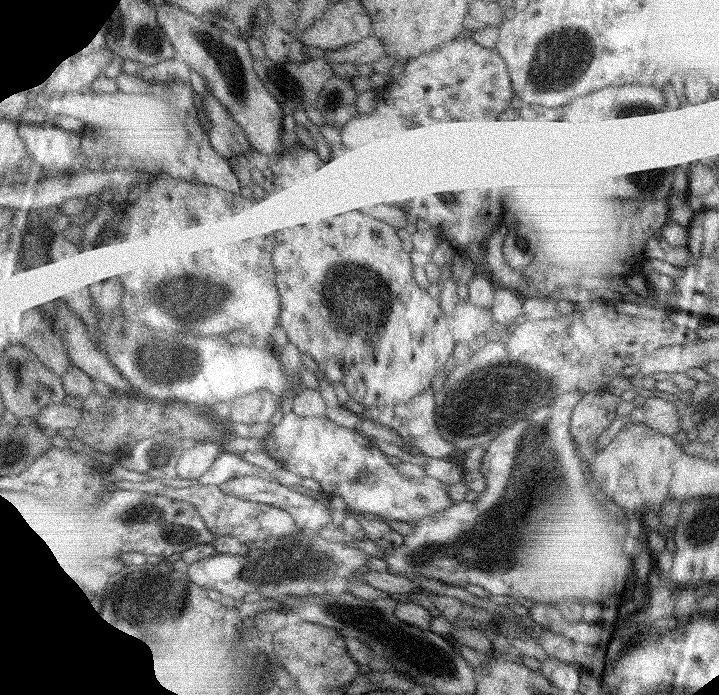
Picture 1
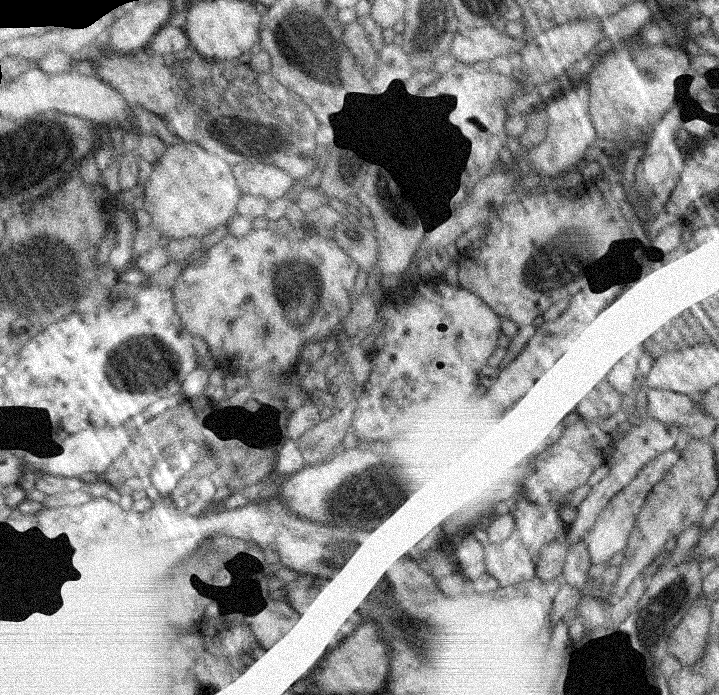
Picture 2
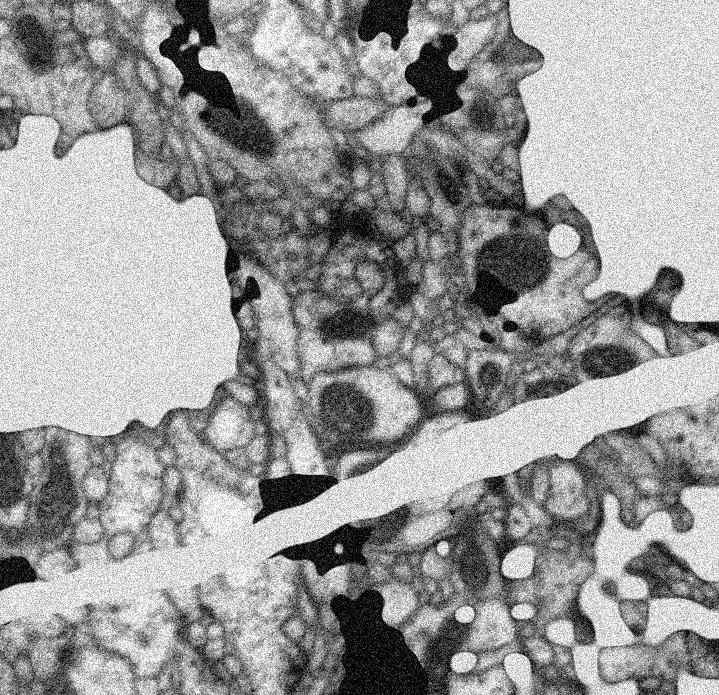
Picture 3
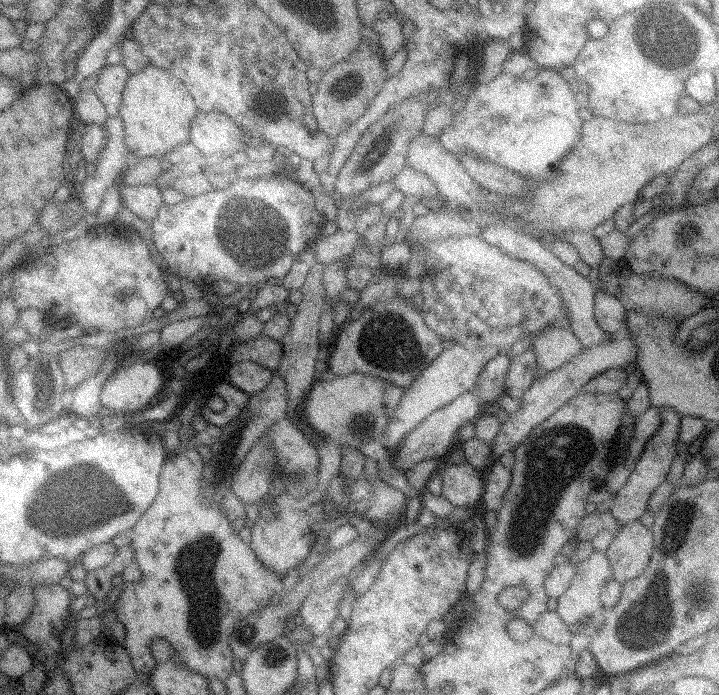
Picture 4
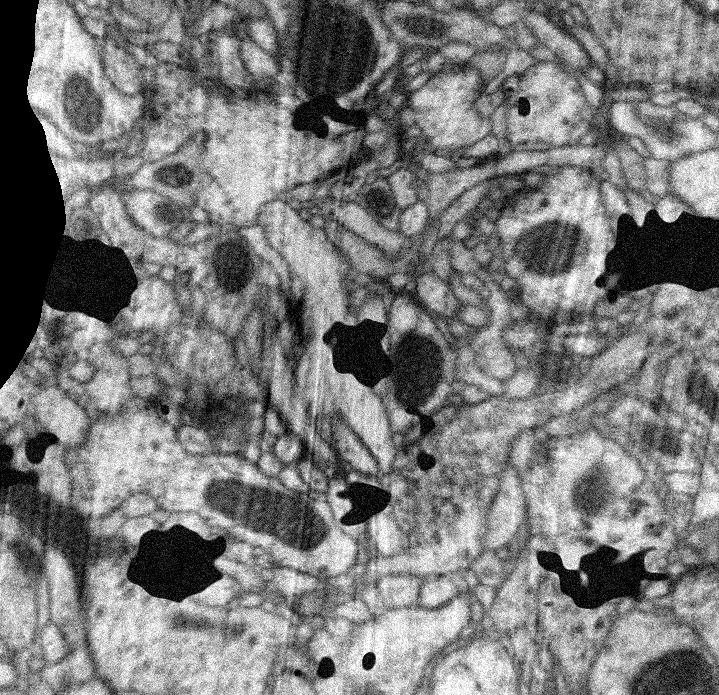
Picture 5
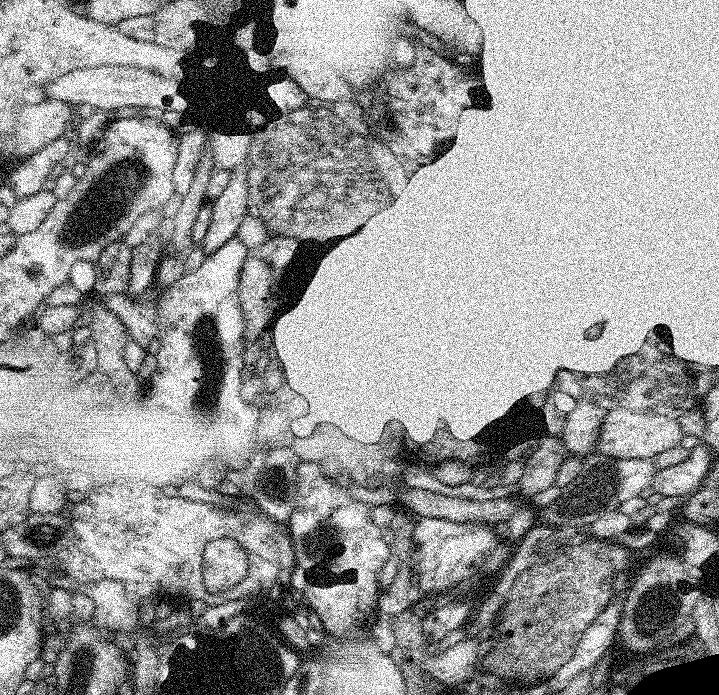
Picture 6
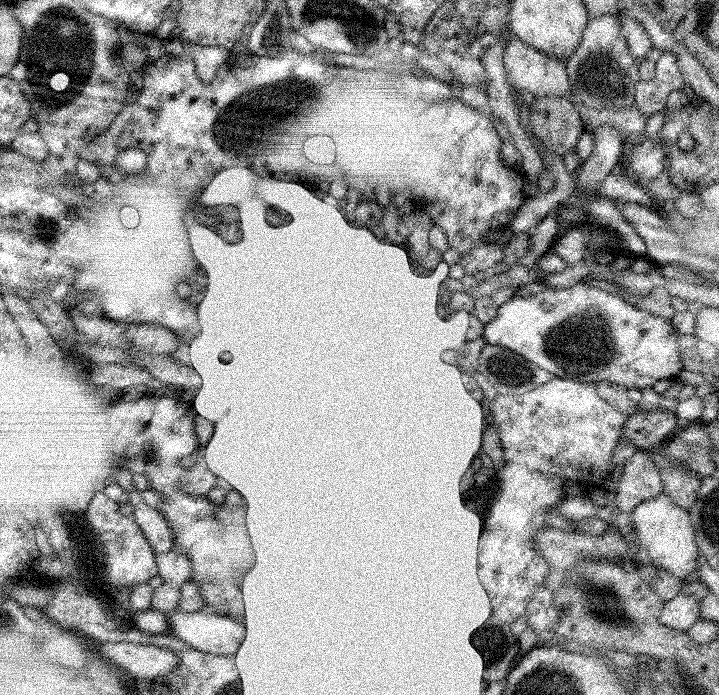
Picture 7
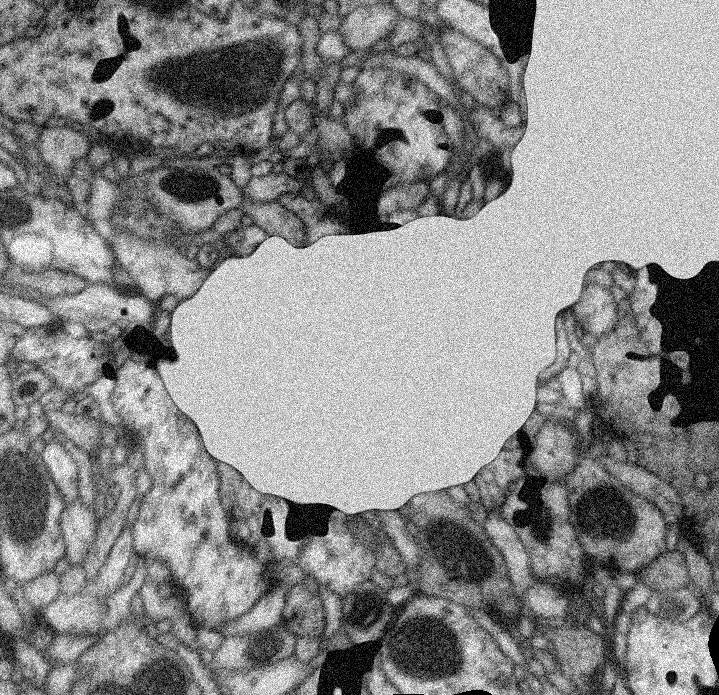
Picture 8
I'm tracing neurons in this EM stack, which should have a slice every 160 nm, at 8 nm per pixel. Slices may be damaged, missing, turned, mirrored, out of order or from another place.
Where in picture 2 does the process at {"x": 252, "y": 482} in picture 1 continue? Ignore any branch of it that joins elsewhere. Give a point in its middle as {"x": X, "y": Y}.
{"x": 606, "y": 537}

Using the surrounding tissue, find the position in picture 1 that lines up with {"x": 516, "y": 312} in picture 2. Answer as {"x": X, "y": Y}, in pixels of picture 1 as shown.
{"x": 257, "y": 313}

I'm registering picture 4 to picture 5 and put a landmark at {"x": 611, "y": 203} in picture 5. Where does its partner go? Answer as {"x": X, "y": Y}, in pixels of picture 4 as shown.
{"x": 195, "y": 192}

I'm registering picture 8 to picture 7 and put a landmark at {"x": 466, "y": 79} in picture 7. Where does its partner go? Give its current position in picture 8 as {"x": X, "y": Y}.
{"x": 398, "y": 45}

